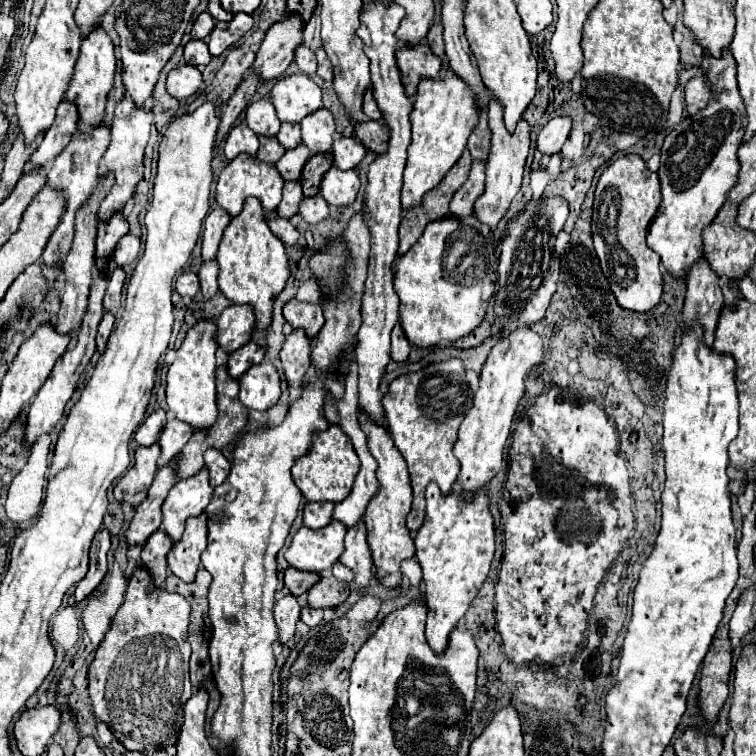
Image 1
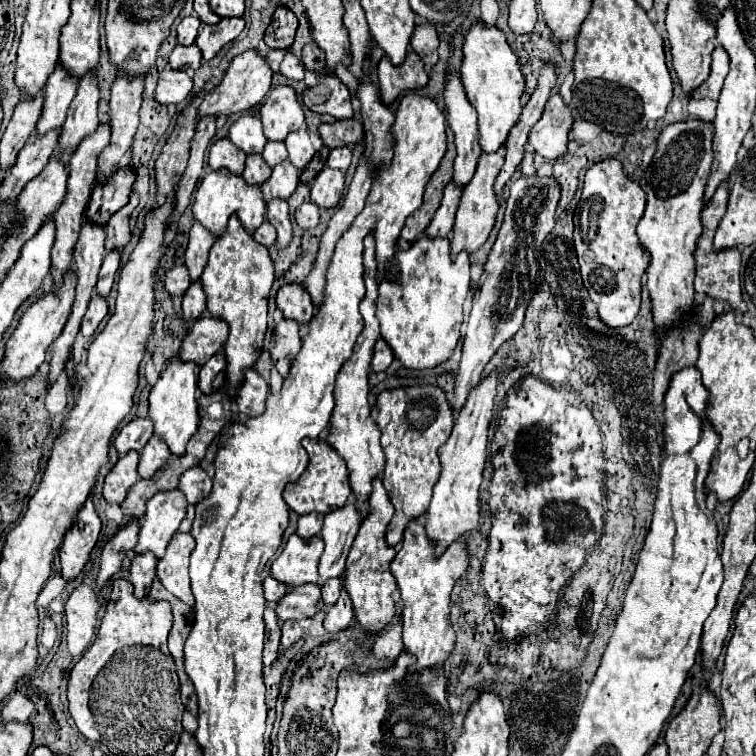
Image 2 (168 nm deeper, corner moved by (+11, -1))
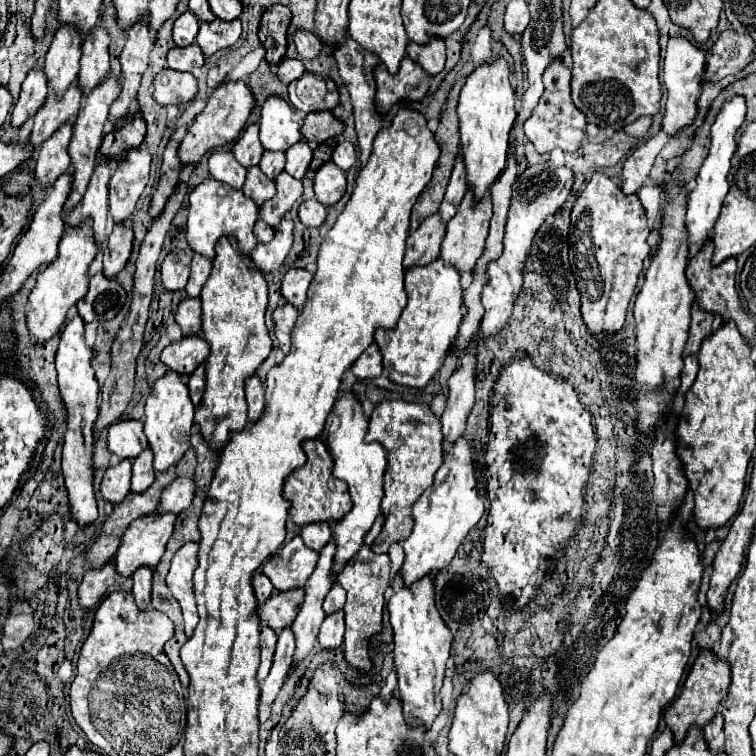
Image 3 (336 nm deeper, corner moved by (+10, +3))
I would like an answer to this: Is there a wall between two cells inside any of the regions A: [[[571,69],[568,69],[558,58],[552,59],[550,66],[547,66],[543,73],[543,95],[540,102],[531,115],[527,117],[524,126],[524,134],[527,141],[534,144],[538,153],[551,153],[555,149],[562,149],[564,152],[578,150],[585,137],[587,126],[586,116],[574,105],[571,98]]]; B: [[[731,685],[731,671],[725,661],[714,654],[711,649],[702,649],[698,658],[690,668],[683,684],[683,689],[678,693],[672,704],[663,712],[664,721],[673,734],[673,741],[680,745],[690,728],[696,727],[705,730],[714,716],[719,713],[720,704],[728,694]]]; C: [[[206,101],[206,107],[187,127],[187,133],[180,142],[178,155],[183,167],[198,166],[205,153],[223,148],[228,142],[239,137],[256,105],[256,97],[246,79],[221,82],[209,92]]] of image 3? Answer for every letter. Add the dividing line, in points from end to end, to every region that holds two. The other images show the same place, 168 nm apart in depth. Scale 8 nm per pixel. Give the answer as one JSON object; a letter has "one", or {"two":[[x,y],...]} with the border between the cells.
{"A":"one","B":"one","C":"one"}

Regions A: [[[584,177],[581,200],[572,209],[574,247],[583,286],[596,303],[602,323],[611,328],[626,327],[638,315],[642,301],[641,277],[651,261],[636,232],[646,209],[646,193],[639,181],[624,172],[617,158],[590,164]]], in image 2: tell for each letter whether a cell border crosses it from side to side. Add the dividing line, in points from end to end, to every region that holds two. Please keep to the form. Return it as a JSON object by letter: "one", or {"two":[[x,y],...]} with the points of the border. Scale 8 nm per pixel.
{"A":"one"}

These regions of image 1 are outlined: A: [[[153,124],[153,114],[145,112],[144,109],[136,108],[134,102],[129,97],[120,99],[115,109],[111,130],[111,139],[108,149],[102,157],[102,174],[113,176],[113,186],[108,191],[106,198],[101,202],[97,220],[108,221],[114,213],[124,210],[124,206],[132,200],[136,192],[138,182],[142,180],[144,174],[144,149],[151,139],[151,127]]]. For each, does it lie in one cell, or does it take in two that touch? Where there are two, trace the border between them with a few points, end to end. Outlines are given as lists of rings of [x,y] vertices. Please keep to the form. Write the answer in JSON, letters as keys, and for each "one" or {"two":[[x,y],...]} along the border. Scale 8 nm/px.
{"A":"one"}

